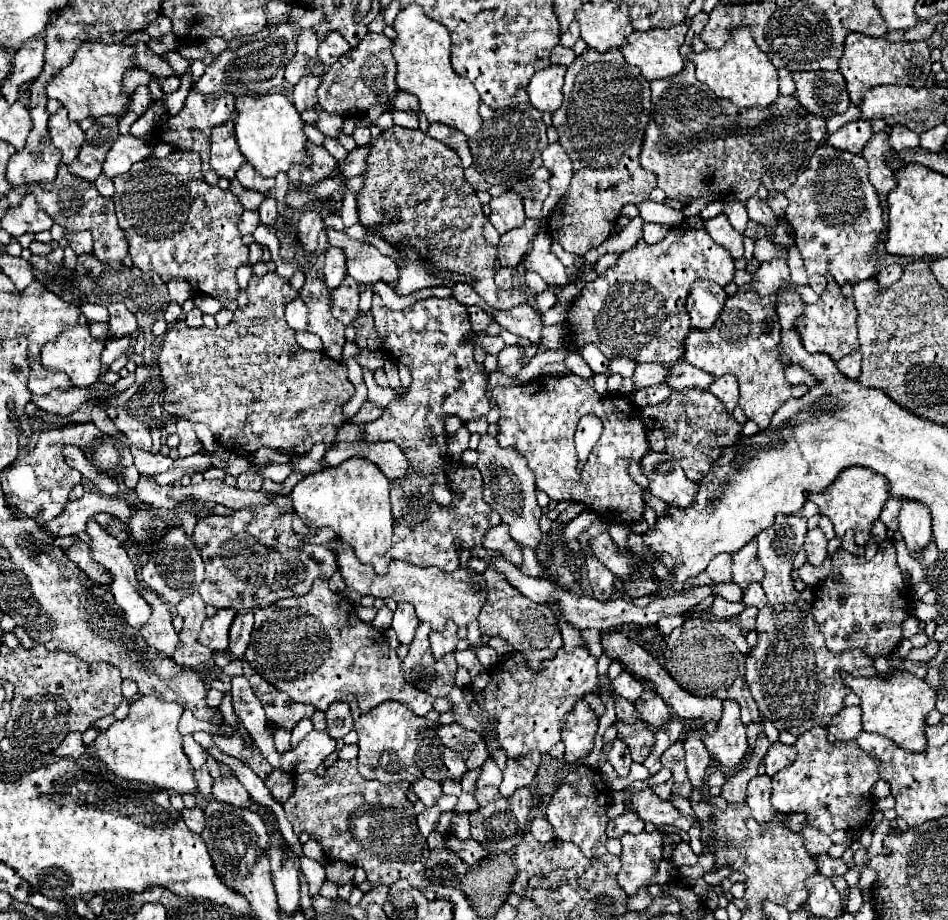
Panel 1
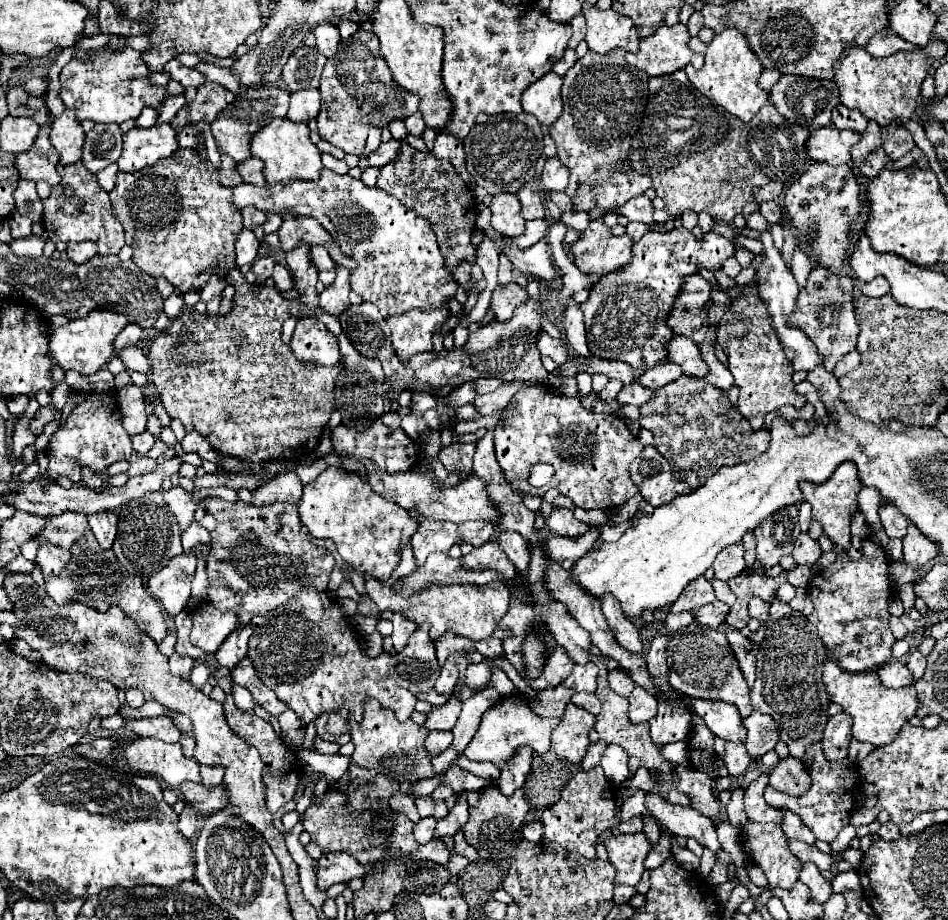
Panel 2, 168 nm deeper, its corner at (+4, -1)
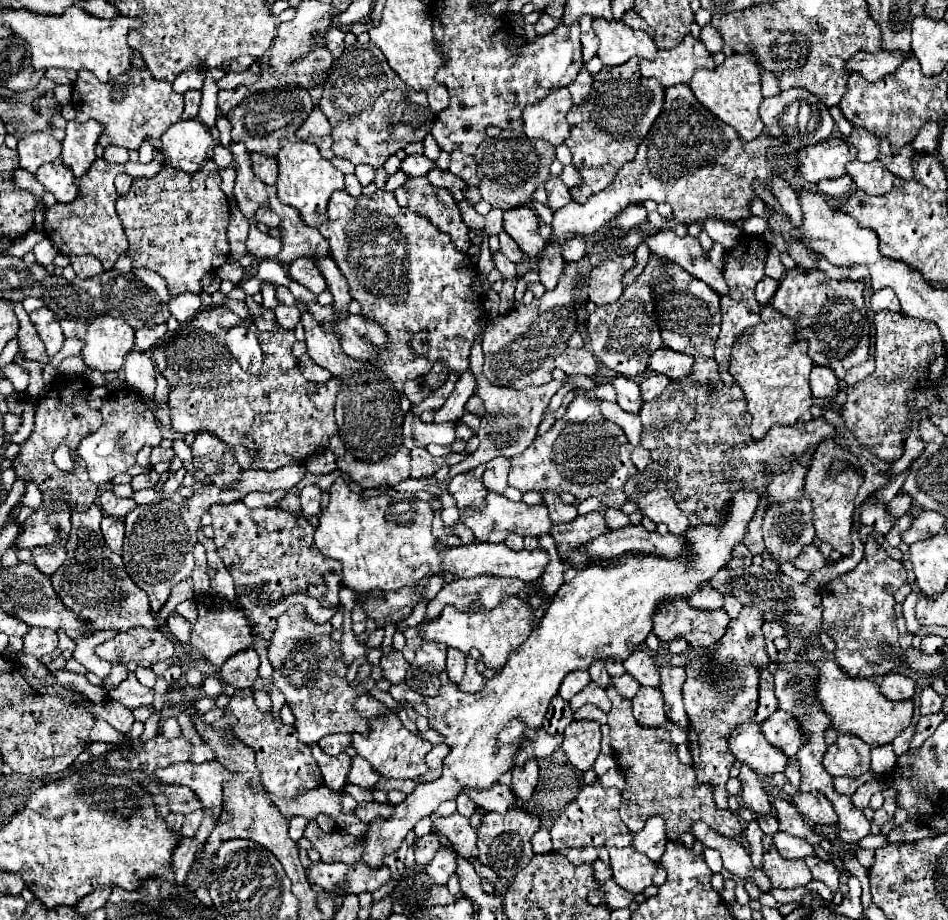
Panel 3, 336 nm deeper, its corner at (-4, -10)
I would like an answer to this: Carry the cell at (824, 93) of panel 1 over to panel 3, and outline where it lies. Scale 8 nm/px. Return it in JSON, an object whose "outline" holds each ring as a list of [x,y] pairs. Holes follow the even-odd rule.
{"outline":[[[791,88],[791,90],[777,94],[777,96],[765,98],[759,106],[759,116],[765,124],[767,136],[777,138],[781,142],[787,142],[795,150],[805,148],[805,146],[813,146],[817,142],[831,138],[833,128],[835,128],[835,122],[829,116],[829,108],[823,102],[819,102],[813,94],[807,94],[807,90],[803,90],[803,88]]]}

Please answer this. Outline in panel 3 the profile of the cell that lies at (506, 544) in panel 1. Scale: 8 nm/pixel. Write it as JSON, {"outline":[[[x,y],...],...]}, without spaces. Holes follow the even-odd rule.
{"outline":[[[475,576],[467,580],[453,580],[443,586],[443,590],[435,596],[435,602],[427,604],[425,620],[435,620],[443,612],[445,606],[455,606],[461,612],[471,612],[473,608],[491,610],[505,596],[515,596],[525,582],[519,578],[493,578],[493,576]]]}

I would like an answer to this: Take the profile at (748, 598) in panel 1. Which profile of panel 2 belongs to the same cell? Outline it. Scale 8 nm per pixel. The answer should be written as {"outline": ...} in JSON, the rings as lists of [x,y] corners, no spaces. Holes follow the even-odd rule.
{"outline":[[[753,597],[753,599],[749,601],[749,615],[755,617],[755,619],[759,619],[761,623],[767,621],[767,617],[769,617],[769,603],[765,603],[765,601],[759,599],[759,597]]]}

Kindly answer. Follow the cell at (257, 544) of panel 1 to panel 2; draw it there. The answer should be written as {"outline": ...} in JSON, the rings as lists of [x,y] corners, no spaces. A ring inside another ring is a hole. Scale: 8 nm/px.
{"outline":[[[219,497],[203,503],[203,509],[217,519],[217,527],[211,531],[211,553],[205,565],[207,571],[207,599],[219,611],[233,611],[241,623],[249,623],[255,615],[263,615],[283,603],[287,603],[303,587],[327,589],[335,559],[329,549],[315,547],[307,541],[307,527],[301,523],[297,507],[291,503],[273,503],[265,507],[251,507],[243,501],[227,503]]]}

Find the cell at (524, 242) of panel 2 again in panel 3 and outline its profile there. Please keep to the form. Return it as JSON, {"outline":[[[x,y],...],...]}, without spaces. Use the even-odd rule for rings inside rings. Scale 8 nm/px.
{"outline":[[[687,84],[665,88],[665,106],[653,122],[647,138],[639,144],[637,158],[627,162],[615,180],[601,192],[591,194],[585,204],[571,202],[557,210],[553,218],[553,234],[595,234],[599,228],[619,216],[629,204],[647,200],[667,202],[673,208],[673,220],[693,224],[697,220],[721,218],[729,222],[747,220],[751,216],[749,202],[757,198],[751,182],[759,178],[765,186],[769,180],[791,180],[799,174],[797,150],[789,144],[769,138],[765,132],[751,140],[739,140],[737,132],[705,110]]]}

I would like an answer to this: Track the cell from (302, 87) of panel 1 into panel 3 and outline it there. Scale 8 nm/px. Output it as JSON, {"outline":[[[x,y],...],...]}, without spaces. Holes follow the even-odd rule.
{"outline":[[[315,108],[315,110],[309,114],[309,118],[305,120],[305,124],[297,130],[297,138],[299,138],[299,140],[305,140],[305,138],[309,138],[309,136],[327,136],[329,130],[331,130],[331,126],[329,126],[325,114],[323,114],[319,108]]]}

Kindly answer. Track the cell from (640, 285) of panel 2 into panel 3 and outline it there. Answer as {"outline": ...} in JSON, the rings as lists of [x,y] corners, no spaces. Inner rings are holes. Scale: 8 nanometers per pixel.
{"outline":[[[651,254],[645,272],[631,286],[625,288],[621,298],[615,304],[599,306],[589,316],[587,330],[589,330],[589,338],[591,338],[591,352],[595,354],[595,358],[603,366],[615,370],[621,376],[627,376],[627,378],[629,376],[631,378],[645,376],[647,374],[647,360],[649,360],[651,352],[661,348],[661,334],[659,334],[659,326],[655,322],[653,290],[651,290],[649,282],[657,276],[665,276],[663,260],[665,258]]]}

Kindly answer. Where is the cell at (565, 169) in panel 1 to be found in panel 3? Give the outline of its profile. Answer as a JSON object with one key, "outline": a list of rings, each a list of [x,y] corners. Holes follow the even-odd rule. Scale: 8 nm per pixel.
{"outline":[[[551,178],[549,182],[545,182],[545,190],[547,190],[547,202],[549,202],[549,208],[553,212],[557,212],[559,208],[567,206],[571,202],[571,196],[569,196],[569,190],[565,188],[565,184],[561,182],[561,178]]]}

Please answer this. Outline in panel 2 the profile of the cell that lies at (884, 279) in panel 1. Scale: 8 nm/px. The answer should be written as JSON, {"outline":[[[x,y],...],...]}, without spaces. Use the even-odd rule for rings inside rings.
{"outline":[[[875,277],[867,283],[863,283],[861,287],[861,293],[869,295],[869,297],[883,297],[889,293],[889,285],[887,285],[887,279],[885,277]]]}

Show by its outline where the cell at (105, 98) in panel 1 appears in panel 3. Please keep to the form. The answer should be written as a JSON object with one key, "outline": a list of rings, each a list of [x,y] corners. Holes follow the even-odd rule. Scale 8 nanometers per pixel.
{"outline":[[[129,70],[123,76],[117,76],[115,82],[99,84],[99,92],[89,92],[85,96],[73,98],[73,108],[77,112],[77,122],[97,120],[105,126],[99,144],[105,146],[123,146],[129,150],[139,150],[145,138],[153,144],[159,144],[163,132],[181,120],[183,114],[183,94],[173,94],[171,82],[155,80],[149,70]]]}

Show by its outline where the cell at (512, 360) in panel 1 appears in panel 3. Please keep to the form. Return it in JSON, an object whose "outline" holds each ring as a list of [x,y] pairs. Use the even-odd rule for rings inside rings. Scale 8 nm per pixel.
{"outline":[[[471,396],[465,404],[465,412],[471,412],[475,416],[483,416],[485,414],[485,406],[483,406],[483,400],[479,396]]]}

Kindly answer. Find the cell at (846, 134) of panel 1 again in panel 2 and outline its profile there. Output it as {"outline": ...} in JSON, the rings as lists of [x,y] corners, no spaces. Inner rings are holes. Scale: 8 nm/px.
{"outline":[[[823,127],[811,131],[807,139],[807,149],[811,159],[825,161],[829,165],[843,165],[851,161],[851,147],[859,143],[859,133],[853,129],[839,131],[837,127]]]}

